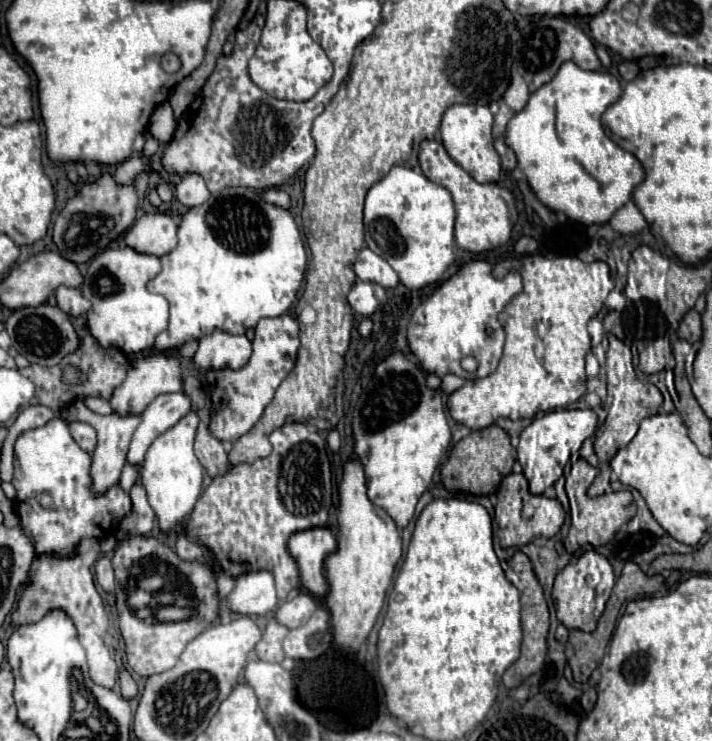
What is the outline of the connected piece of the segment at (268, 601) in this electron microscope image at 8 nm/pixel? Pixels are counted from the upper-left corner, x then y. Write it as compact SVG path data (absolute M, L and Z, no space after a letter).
M251 571L237 577L237 585L229 595L229 609L241 615L267 615L275 611L277 605L277 591L275 591L275 579L269 571Z

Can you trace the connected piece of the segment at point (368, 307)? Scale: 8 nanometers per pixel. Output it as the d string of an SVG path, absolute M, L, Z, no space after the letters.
M357 281L349 295L347 295L347 301L349 305L353 307L355 313L359 315L373 315L377 309L381 309L387 301L387 295L385 295L385 289L381 285L375 285L375 283L363 283L363 281Z

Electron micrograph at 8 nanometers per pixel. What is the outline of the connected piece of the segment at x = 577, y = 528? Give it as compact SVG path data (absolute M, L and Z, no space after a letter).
M580 458L572 464L570 474L566 478L565 491L569 499L571 526L564 547L569 554L574 554L585 543L593 547L605 545L619 531L619 527L627 523L637 511L631 491L615 491L615 493L605 493L599 497L589 497L587 490L598 472L597 467L589 465L585 459Z

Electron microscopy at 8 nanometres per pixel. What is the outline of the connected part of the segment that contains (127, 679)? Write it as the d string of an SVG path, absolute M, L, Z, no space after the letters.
M121 675L119 681L121 681L121 695L125 699L131 699L131 697L137 695L137 687L135 687L135 681L133 681L131 675Z

